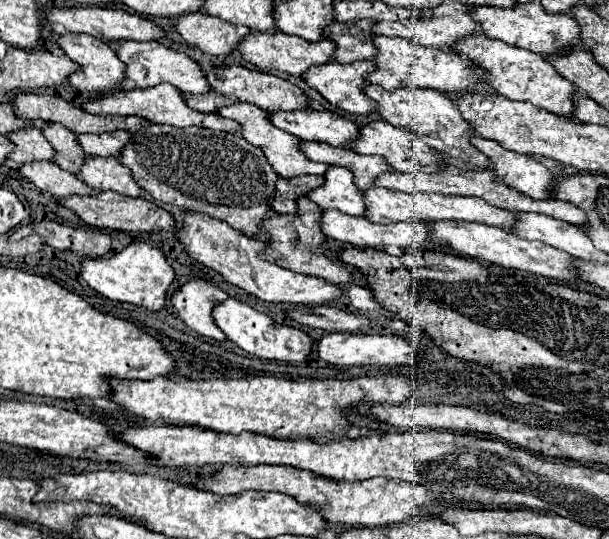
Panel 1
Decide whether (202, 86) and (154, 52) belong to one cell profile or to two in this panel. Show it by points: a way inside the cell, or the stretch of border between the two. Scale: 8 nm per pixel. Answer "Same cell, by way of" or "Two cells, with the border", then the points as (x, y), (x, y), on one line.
Same cell, by way of (198, 85), (190, 73)

